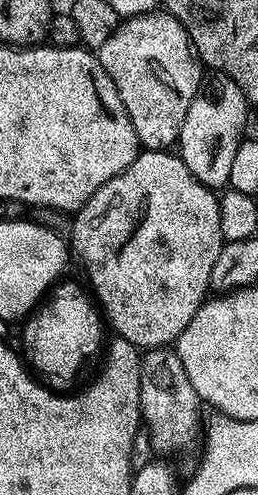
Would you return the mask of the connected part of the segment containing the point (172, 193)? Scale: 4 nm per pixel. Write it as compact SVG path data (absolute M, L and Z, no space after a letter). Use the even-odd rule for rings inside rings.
M144 149L113 180L109 180L101 189L99 189L91 199L74 215L71 229L69 231L69 246L79 257L79 262L83 265L83 270L87 273L87 278L91 281L90 289L105 315L106 321L115 329L114 333L120 338L129 340L134 346L140 348L167 348L174 343L175 339L185 332L189 320L197 316L197 312L203 306L209 297L211 290L211 277L213 276L213 264L217 264L217 256L221 256L221 248L224 240L221 236L221 214L219 212L219 200L216 191L212 187L201 184L185 168L185 164L179 159L178 153L168 152L165 150L148 150Z

